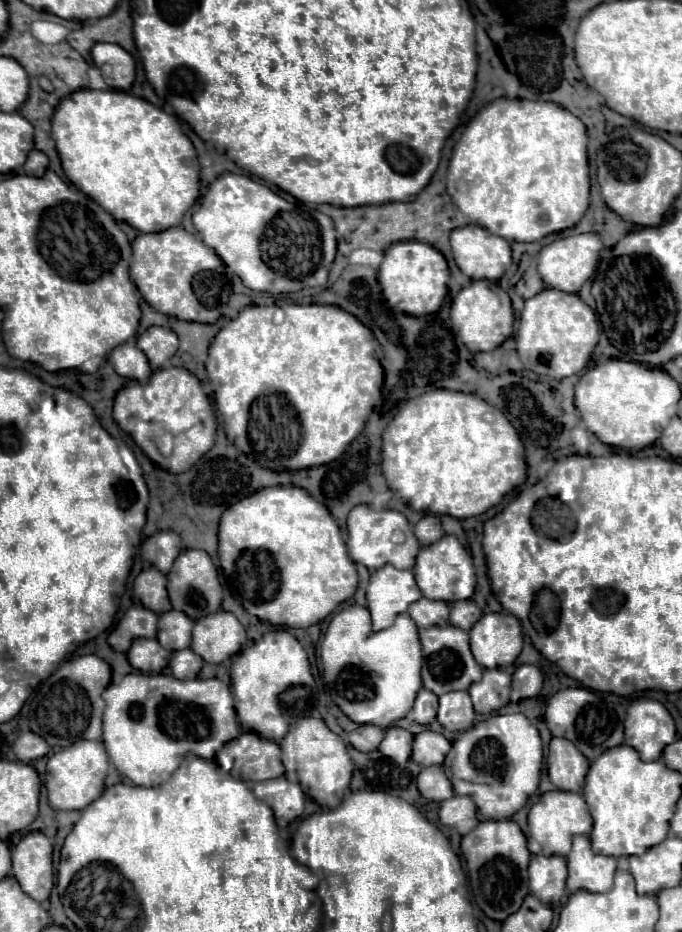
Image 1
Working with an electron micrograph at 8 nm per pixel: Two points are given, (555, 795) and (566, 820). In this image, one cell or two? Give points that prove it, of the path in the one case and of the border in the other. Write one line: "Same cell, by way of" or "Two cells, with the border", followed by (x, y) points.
Same cell, by way of (558, 810)

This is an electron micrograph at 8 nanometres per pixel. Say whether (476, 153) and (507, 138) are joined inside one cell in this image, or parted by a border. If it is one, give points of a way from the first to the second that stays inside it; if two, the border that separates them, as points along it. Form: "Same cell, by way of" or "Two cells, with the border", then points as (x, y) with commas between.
Same cell, by way of (494, 151)

